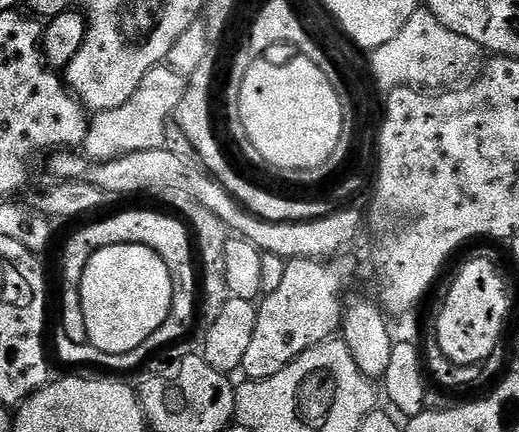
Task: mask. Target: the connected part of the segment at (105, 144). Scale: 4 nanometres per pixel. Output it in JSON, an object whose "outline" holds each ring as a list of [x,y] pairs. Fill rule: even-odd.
{"outline":[[[168,65],[153,67],[140,81],[136,93],[116,109],[99,111],[89,120],[81,150],[91,161],[118,159],[122,155],[141,150],[165,148],[164,133],[167,123],[177,112],[180,97],[184,97],[187,76],[176,73]]]}

